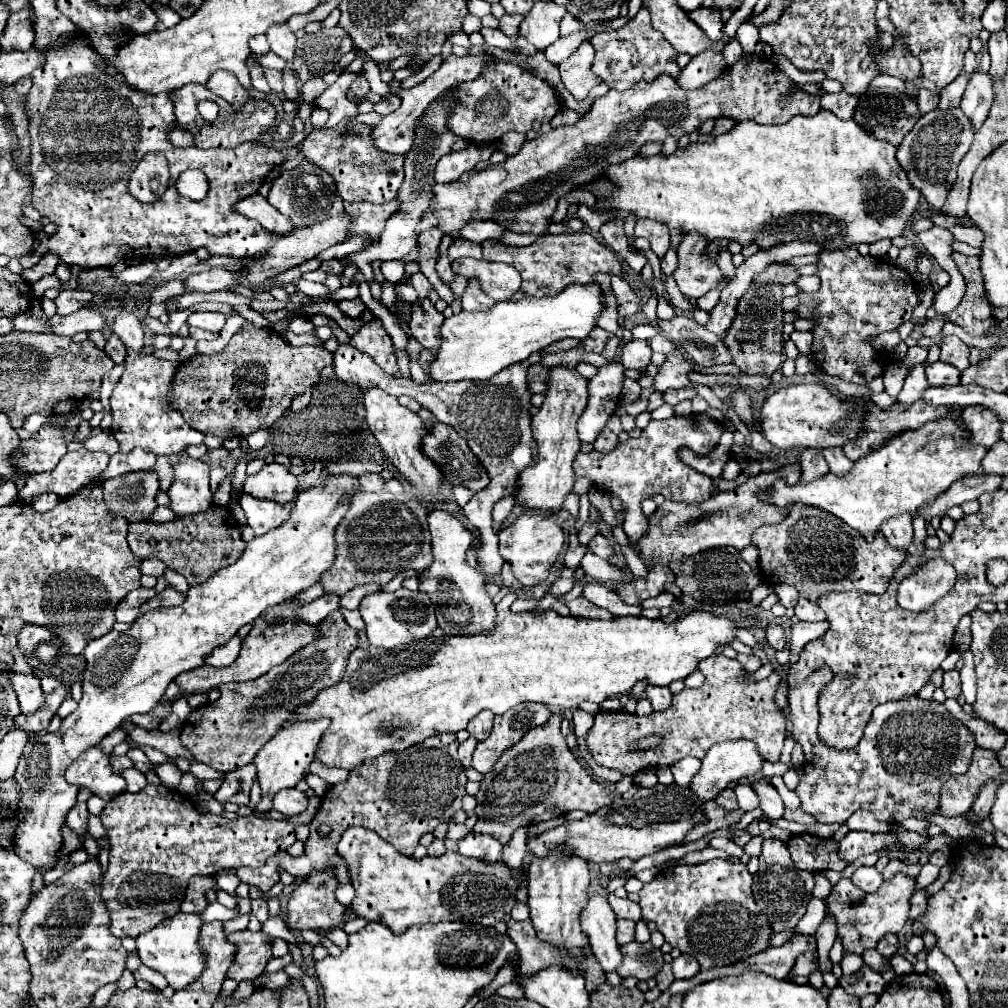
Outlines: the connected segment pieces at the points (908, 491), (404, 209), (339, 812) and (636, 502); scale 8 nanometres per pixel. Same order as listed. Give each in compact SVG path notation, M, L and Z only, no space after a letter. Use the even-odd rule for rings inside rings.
M952 420L928 422L918 430L908 430L880 450L860 458L850 474L838 478L834 474L826 474L810 484L794 484L788 486L784 480L778 480L768 494L760 496L780 508L794 504L818 506L838 518L842 518L848 526L860 530L868 542L876 538L880 526L898 514L918 514L920 506L936 500L938 494L948 490L956 480L966 476L984 474L980 462L986 454L986 446L978 446L970 440L968 432L954 424Z
M436 98L428 106L428 110L424 110L424 114L420 116L420 126L416 126L416 130L414 130L414 148L406 154L406 160L404 160L404 182L396 196L396 198L400 198L400 210L396 210L396 214L392 214L386 220L386 226L384 226L384 232L380 234L380 238L362 252L350 254L346 258L323 261L320 268L326 273L339 277L348 264L356 264L366 282L373 282L372 262L376 258L392 260L392 258L404 258L412 252L412 248L416 246L418 236L420 236L420 230L416 230L416 226L420 224L420 218L424 218L424 214L428 212L428 206L432 206L432 186L436 184L436 180L434 180L436 162L444 154L450 154L452 146L456 142L464 140L464 138L456 138L456 134L452 134L446 126L448 124L448 106L456 106L456 98Z
M438 734L426 738L424 742L402 750L400 754L382 754L380 758L372 758L372 762L364 762L350 772L350 776L328 788L322 798L320 810L316 812L310 826L310 838L306 842L304 856L292 858L286 852L268 858L262 868L238 868L238 876L242 882L250 886L258 886L264 892L280 880L276 866L284 866L292 876L308 876L312 870L324 870L332 866L340 876L340 884L348 880L348 868L344 866L344 858L336 854L336 846L344 830L352 826L364 826L374 830L380 838L396 846L400 854L412 856L418 840L426 832L434 832L440 822L448 822L454 812L460 810L460 802L466 786L466 774L458 760L458 738L456 734ZM320 824L328 824L332 830L328 836L320 836Z
M690 414L690 416L674 416L670 420L656 422L652 420L644 430L640 438L628 438L626 442L620 442L616 450L610 454L590 452L590 454L576 454L574 470L576 478L588 478L594 488L600 492L618 496L624 506L624 532L632 542L632 548L636 550L636 538L644 534L648 528L646 516L640 516L640 504L646 498L652 498L656 494L662 494L666 500L674 502L686 502L686 504L702 504L708 500L716 486L714 480L708 474L702 474L694 468L684 466L678 462L678 448L686 446L698 456L710 454L718 446L718 440L722 436L724 428L718 420L706 416L706 414Z

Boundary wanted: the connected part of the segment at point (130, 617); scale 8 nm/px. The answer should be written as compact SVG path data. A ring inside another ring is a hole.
M138 588L138 590L132 590L122 602L120 606L116 608L116 620L118 622L134 622L136 618L136 608L142 604L142 602L148 602L150 598L154 598L156 592L154 590L148 590L148 588Z

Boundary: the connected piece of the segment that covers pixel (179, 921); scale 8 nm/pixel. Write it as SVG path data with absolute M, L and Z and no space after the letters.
M178 912L174 918L168 918L168 922L156 926L156 930L140 934L140 938L136 938L136 948L142 956L142 964L158 970L174 990L188 986L202 974L206 962L204 950L200 946L200 928L202 928L200 914Z

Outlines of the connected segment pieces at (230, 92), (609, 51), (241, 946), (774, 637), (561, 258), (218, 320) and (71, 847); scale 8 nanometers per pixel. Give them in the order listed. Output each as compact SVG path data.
M218 70L208 82L206 82L206 88L212 90L214 94L222 96L224 100L228 100L234 108L240 108L250 96L248 92L240 86L240 82L236 80L236 76L232 72L224 72L224 70Z
M640 10L634 20L630 20L626 26L622 26L618 30L596 34L590 40L590 44L596 50L596 56L592 62L592 72L614 90L628 90L636 82L640 82L640 80L650 82L660 74L670 74L674 78L680 74L680 66L676 64L678 50L674 46L670 46L660 36L660 32L656 32L650 26L650 16L646 10Z
M250 930L232 932L228 938L232 938L238 944L236 960L228 970L228 978L236 982L256 980L264 972L268 960L272 958L274 938L268 934L252 934Z
M770 624L766 628L766 638L768 638L770 648L774 648L774 650L786 648L786 636L784 636L784 628L780 624Z
M588 232L554 234L552 240L546 234L542 240L530 244L530 246L522 246L522 248L506 246L498 240L488 240L488 242L482 242L482 252L484 252L484 260L510 264L522 274L522 286L514 294L512 301L522 298L554 296L568 284L590 284L592 276L596 272L608 272L608 274L618 274L618 276L622 274L620 260L616 258L616 254L608 246L600 244Z
M192 312L188 316L190 326L198 326L210 332L220 332L226 322L226 316L222 312Z
M64 824L60 832L64 834L64 846L60 848L60 858L66 858L68 854L72 854L80 848L80 838L76 832L72 832L72 828L68 824Z

